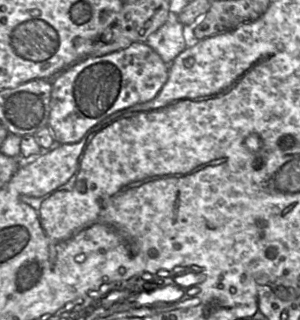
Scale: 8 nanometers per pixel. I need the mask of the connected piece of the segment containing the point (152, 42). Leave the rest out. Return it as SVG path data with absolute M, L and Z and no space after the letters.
M170 17L165 24L147 38L145 43L150 46L165 63L170 64L179 53L187 48L184 26L176 17Z

